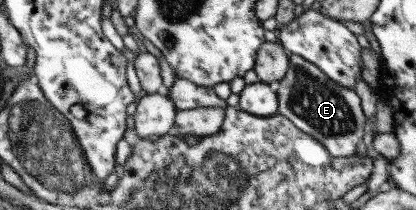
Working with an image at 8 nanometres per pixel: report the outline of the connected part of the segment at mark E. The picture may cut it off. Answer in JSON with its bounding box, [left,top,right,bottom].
[277,53,364,157]

